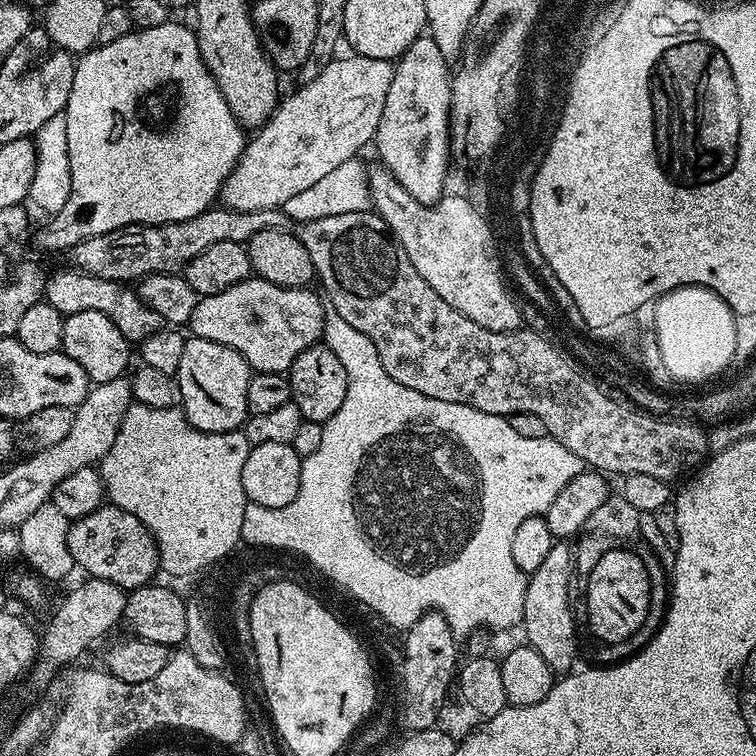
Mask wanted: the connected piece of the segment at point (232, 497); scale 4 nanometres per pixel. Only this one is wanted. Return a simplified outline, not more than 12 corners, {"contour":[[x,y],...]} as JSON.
{"contour":[[131,403],[98,465],[172,576],[237,551],[248,439]]}

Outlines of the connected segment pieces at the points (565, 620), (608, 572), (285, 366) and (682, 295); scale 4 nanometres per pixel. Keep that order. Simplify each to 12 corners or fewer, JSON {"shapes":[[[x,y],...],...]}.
{"shapes":[[[574,552],[527,577],[523,639],[553,673],[576,660]],[[609,547],[586,579],[588,624],[605,645],[646,621],[650,578]],[[249,278],[199,297],[186,328],[283,372],[324,335],[311,287]],[[684,285],[655,305],[675,381],[735,359],[736,318],[716,292]]]}

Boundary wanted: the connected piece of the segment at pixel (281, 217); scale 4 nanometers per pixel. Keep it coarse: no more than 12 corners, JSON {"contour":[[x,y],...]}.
{"contour":[[213,206],[177,224],[86,238],[71,263],[94,278],[179,273],[214,242],[279,228],[280,210]]}

